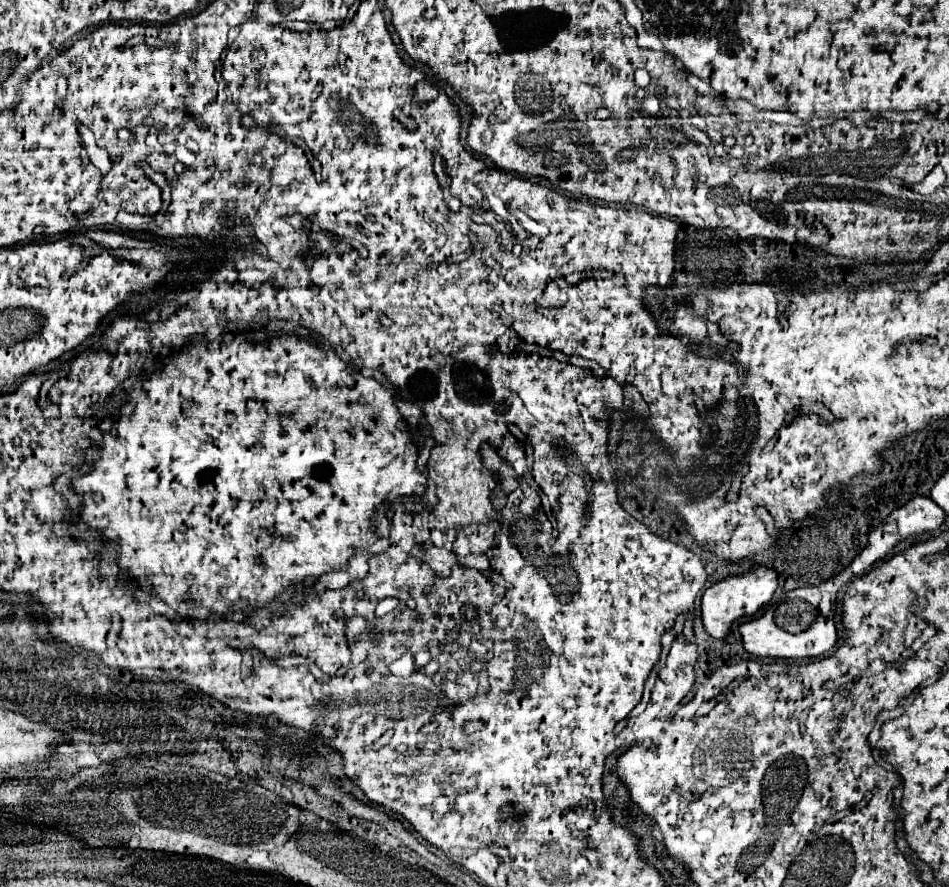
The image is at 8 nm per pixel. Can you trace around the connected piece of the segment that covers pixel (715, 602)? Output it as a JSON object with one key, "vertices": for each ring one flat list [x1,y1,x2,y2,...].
{"vertices":[[752,566,750,572,728,576,712,584,702,596,702,622,712,638,724,638,730,630,730,624,738,618,756,614,766,602,770,602,774,590,778,588,778,574,770,566]]}

